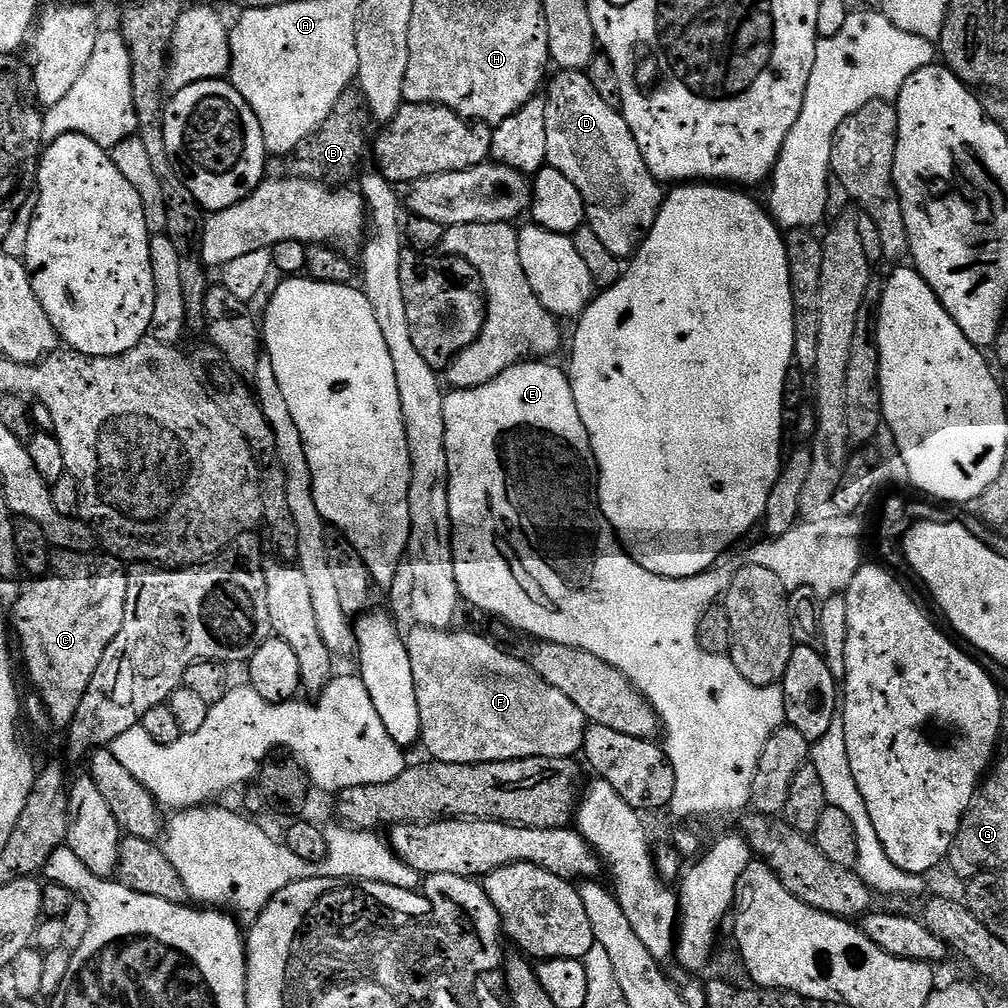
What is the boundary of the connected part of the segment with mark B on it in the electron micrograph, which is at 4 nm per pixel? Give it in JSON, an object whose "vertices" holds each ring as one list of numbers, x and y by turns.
{"vertices":[[345,90,338,98,330,118,306,137,299,148,291,151,284,164,287,175,293,179,316,181,328,187,341,187,354,174,364,152,364,139,368,136,370,113,362,95]]}

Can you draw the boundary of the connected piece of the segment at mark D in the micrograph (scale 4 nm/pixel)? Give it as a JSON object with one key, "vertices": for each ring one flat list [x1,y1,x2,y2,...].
{"vertices":[[587,71,555,73,557,76,546,84,546,154,547,167,558,170,578,186,578,194,582,194,584,203,584,219,587,227,598,234,599,240,621,261,627,261,636,255,640,243,648,236,660,213,662,203,661,181,646,166,646,158,642,158,642,150,638,150,638,142,634,142,634,134,630,134,630,126,626,122,623,111,614,106,606,106,606,102,590,86]]}

